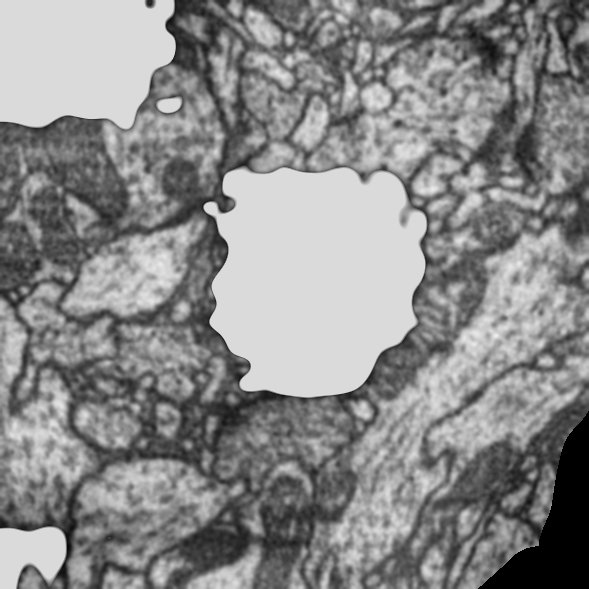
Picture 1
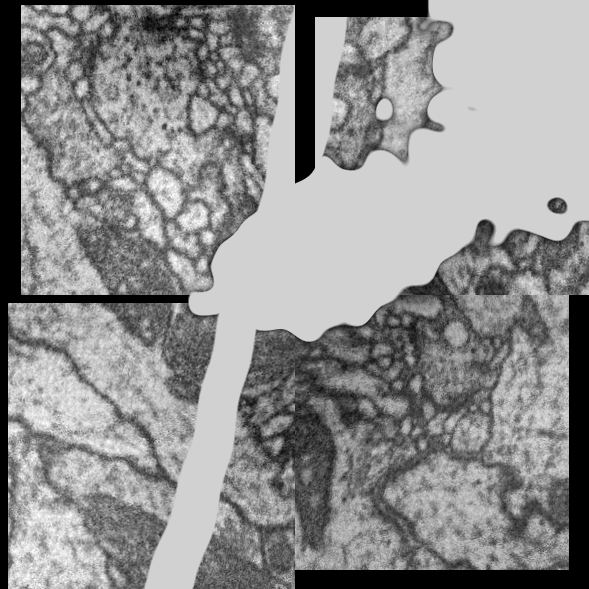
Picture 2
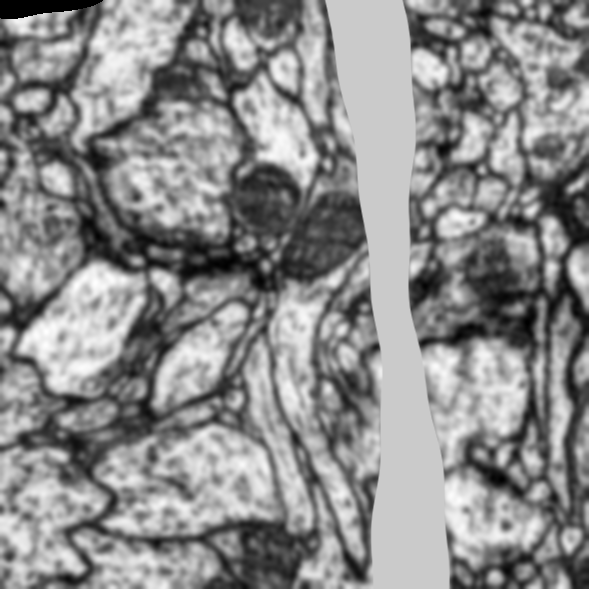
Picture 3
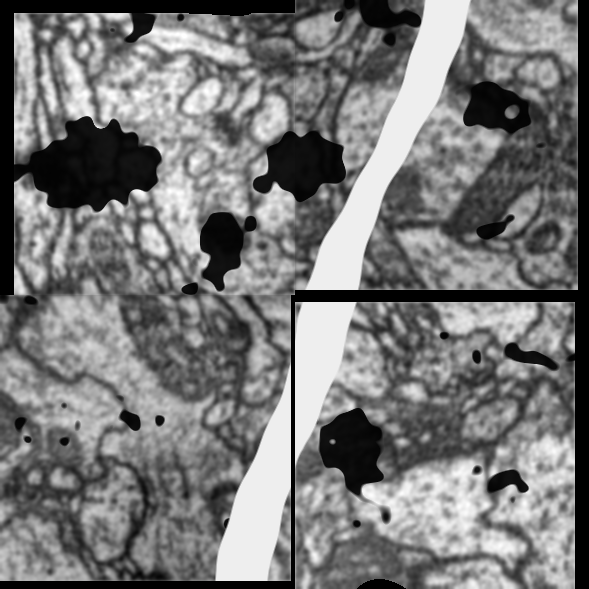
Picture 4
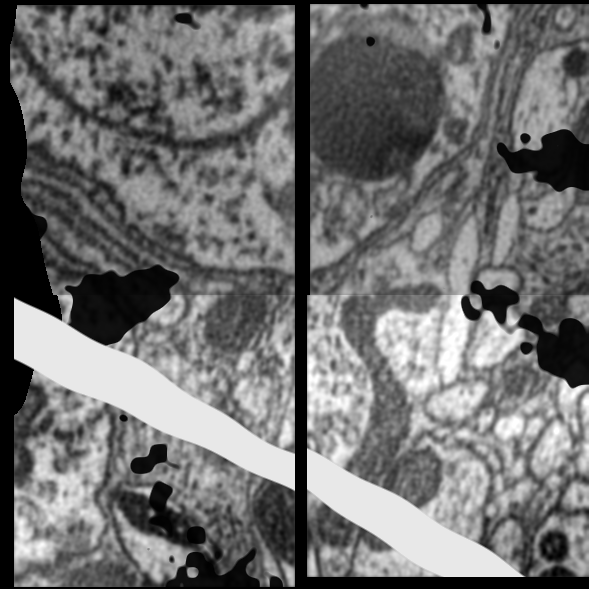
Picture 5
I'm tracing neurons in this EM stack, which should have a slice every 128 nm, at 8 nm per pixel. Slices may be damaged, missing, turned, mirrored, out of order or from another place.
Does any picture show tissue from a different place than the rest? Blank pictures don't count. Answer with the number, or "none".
5

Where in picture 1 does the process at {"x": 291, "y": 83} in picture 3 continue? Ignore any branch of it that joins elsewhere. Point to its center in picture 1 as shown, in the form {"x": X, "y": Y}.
{"x": 316, "y": 119}

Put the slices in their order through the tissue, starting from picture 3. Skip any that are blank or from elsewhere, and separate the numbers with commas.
3, 4, 1, 2

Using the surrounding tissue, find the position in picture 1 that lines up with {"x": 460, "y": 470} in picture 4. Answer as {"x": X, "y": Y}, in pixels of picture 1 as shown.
{"x": 143, "y": 463}

